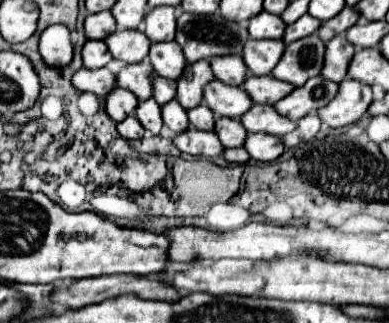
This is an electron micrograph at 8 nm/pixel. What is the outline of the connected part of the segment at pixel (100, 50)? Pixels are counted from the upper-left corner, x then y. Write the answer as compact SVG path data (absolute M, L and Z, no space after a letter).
M86 41L82 47L82 63L86 69L100 69L104 67L112 55L106 51L104 41Z

